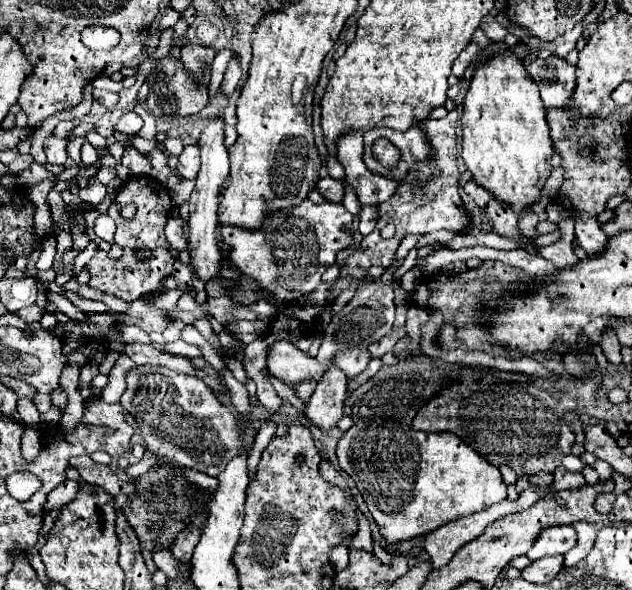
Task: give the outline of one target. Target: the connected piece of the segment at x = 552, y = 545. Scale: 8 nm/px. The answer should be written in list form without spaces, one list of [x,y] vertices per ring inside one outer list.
[[[571,524],[545,528],[535,538],[535,544],[531,548],[531,560],[565,554],[575,546],[575,542],[577,542],[577,532]]]

